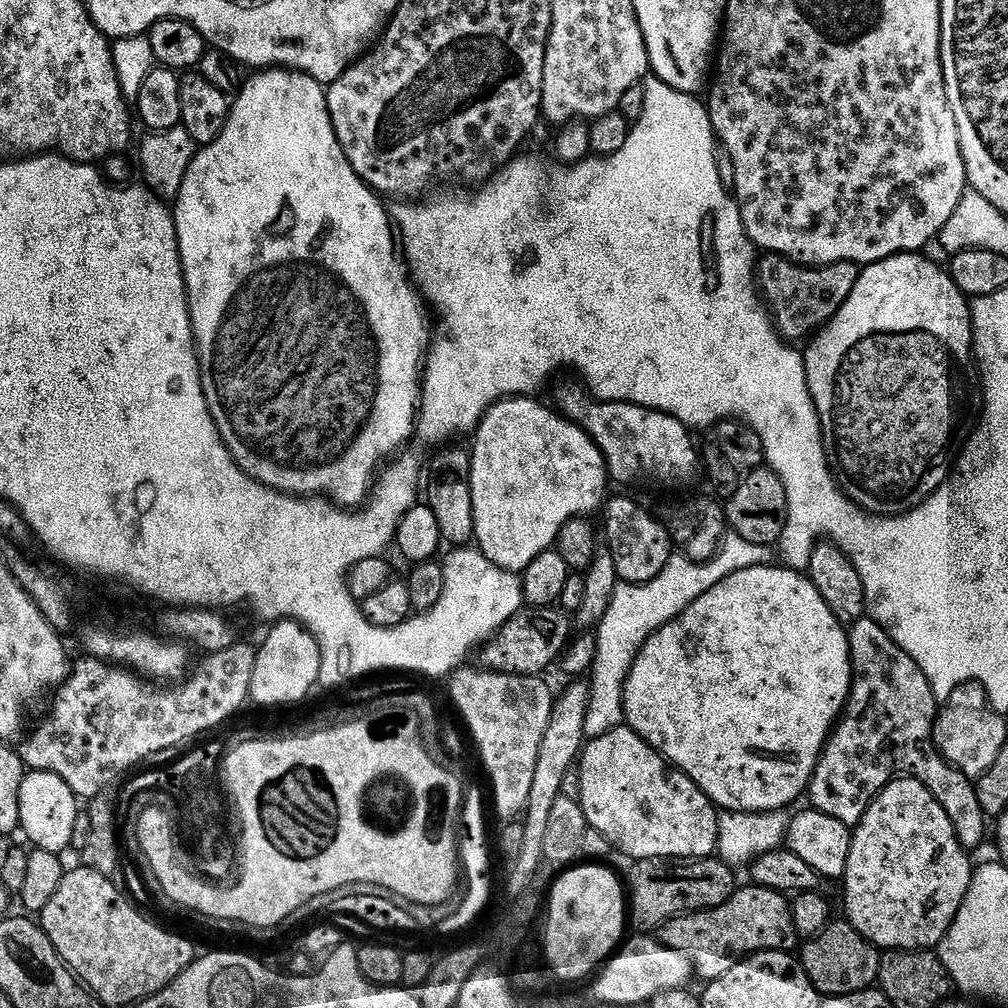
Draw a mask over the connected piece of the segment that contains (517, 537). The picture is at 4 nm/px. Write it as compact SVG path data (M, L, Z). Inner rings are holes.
M509 398L500 401L499 404L492 405L488 412L477 426L472 448L470 447L470 455L472 457L472 465L470 466L470 494L474 502L474 544L482 555L486 557L496 567L500 567L502 571L522 574L527 567L543 552L549 551L557 543L559 531L577 518L591 517L591 512L596 507L599 509L605 503L604 487L610 484L608 474L608 464L600 452L598 445L591 439L584 429L577 423L573 423L567 416L559 411L547 408L544 404L539 404L536 398Z

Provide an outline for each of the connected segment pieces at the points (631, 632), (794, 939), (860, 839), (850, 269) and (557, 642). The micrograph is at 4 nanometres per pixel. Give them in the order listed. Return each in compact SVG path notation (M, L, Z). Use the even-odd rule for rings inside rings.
M741 540L725 541L721 551L708 561L689 560L685 556L673 556L663 568L658 578L646 584L630 584L619 581L610 606L599 622L598 650L592 654L592 678L590 677L590 706L585 718L585 739L600 737L610 729L619 727L625 721L624 686L633 668L637 655L653 633L668 624L688 609L694 601L720 581L724 581L738 570L750 569L754 565L765 564L771 551L760 545Z
M748 884L748 887L741 887L732 894L726 903L722 903L717 908L707 909L699 913L687 913L683 917L676 917L668 920L661 929L660 936L666 946L680 949L685 952L695 954L704 960L697 963L696 974L704 982L716 980L722 974L729 971L732 961L743 959L749 955L764 951L787 951L792 952L799 945L800 935L793 922L793 914L789 899L778 890L766 888L764 885ZM700 928L710 932L716 930L716 936L699 936Z
M915 778L892 779L880 790L879 794L872 799L860 823L855 825L852 834L850 858L846 862L846 870L842 877L842 885L844 884L844 912L848 915L845 916L847 923L852 924L854 930L858 930L863 934L865 940L869 940L869 942L875 944L876 947L881 950L935 949L943 936L950 930L950 926L958 914L959 907L962 906L966 894L969 892L974 864L971 864L968 858L970 858L969 853L965 851L963 845L956 839L956 832L952 825L951 817L948 816L941 804L935 800L935 796L931 793L929 785L921 784L920 781Z
M768 254L759 261L758 284L766 297L767 303L770 305L770 312L774 317L777 329L788 338L791 338L791 336L808 338L817 330L823 328L834 314L838 314L842 302L846 302L850 290L854 290L854 282L858 282L861 271L861 265L851 264L850 262L838 262L837 264L823 266L805 266L796 263L795 260L788 259L787 256Z
M556 606L525 607L504 623L504 627L496 633L491 642L483 645L479 653L479 663L490 671L507 672L510 675L540 676L546 673L544 671L556 659L559 661L562 653L569 647L568 639L572 636L574 624L566 617L568 616Z

